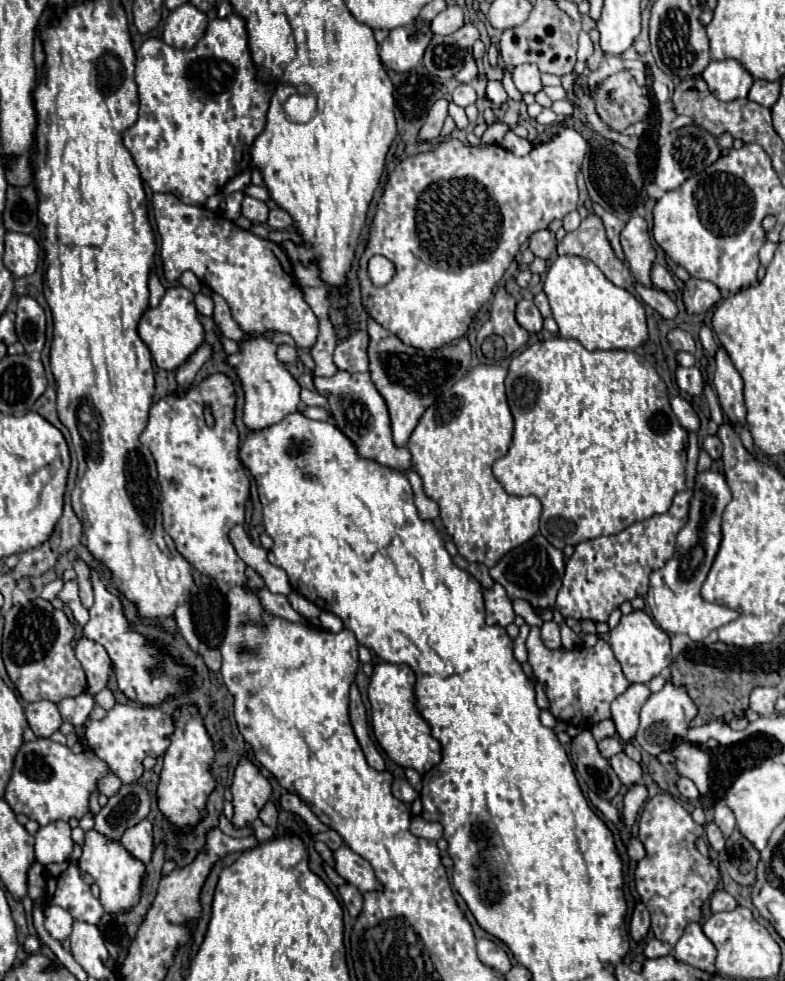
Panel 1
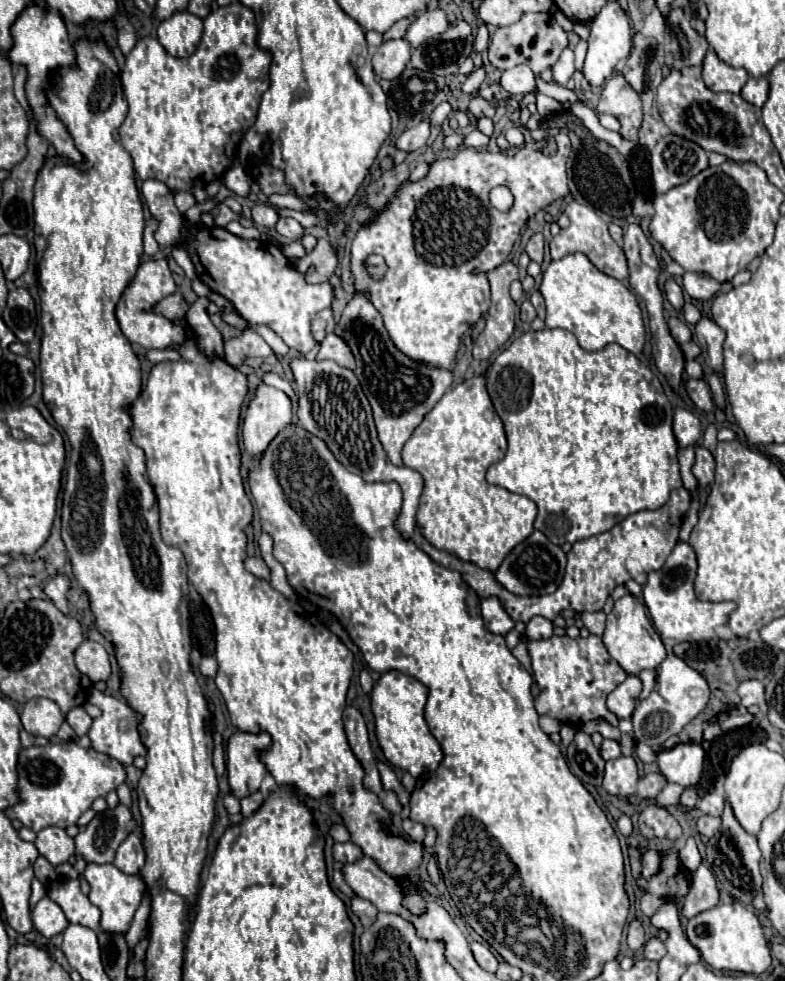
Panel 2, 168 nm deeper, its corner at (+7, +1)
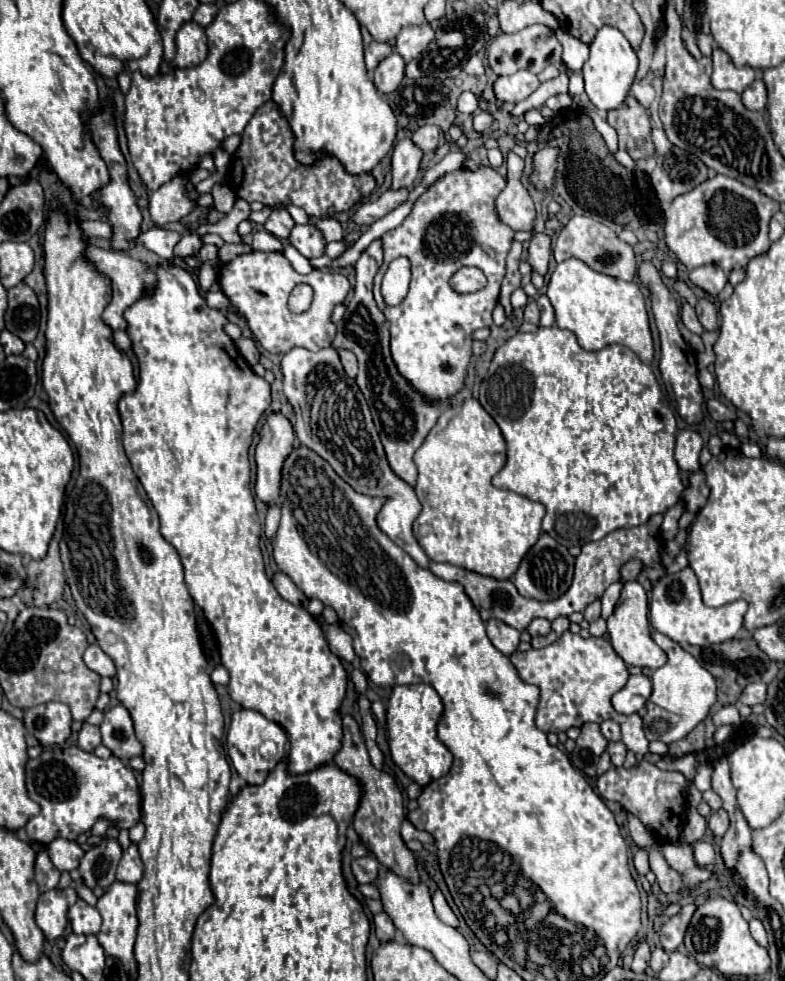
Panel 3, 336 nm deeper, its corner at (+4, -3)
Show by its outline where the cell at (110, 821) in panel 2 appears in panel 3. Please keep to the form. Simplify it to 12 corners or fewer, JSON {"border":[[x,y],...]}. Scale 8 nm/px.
{"border":[[117,839],[87,851],[79,873],[83,883],[107,889],[121,859]]}

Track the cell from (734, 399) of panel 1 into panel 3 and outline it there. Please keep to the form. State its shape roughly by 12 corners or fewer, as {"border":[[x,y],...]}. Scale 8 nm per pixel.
{"border":[[699,299],[697,317],[707,331],[717,329],[717,309]]}

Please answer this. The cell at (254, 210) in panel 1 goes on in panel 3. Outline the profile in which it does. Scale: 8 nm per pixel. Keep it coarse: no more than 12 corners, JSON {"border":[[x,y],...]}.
{"border":[[273,211],[265,229],[277,239],[287,239],[295,221],[289,211]]}

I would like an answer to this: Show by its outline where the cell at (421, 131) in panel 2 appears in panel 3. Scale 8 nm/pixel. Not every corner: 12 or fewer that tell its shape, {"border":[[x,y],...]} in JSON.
{"border":[[411,139],[393,151],[391,189],[411,189],[419,175],[421,149]]}

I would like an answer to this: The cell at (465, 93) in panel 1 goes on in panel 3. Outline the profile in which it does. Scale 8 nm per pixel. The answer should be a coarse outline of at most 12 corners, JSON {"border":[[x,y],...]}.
{"border":[[423,125],[411,139],[423,153],[439,145],[439,129]]}

